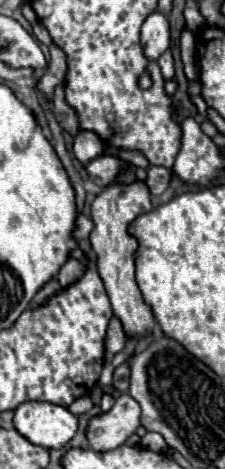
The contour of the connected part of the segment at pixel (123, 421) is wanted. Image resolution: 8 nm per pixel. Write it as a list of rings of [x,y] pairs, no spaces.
[[[121,394],[109,412],[99,412],[97,416],[91,416],[85,438],[93,450],[107,452],[115,450],[131,434],[135,434],[137,426],[139,404],[135,404],[135,400],[131,400],[129,394]]]

